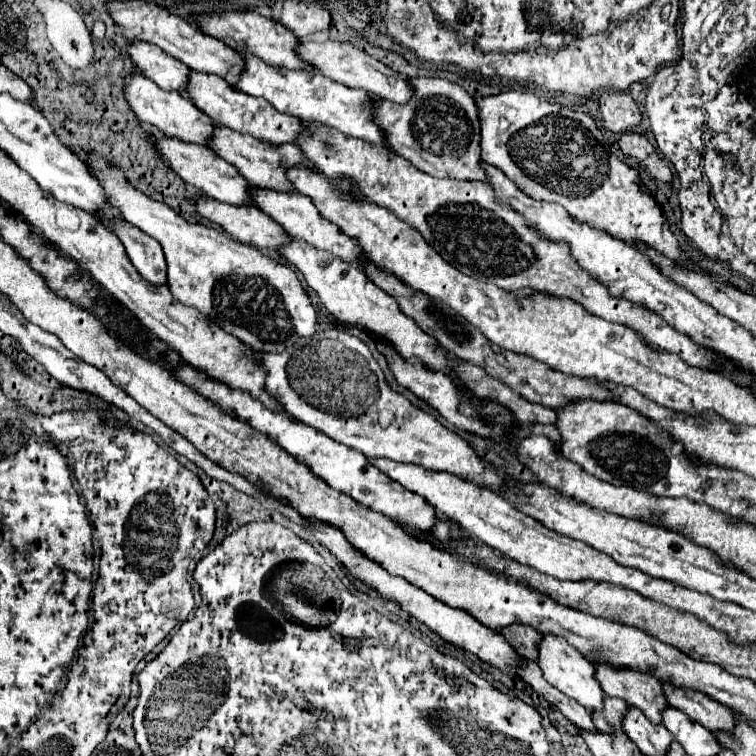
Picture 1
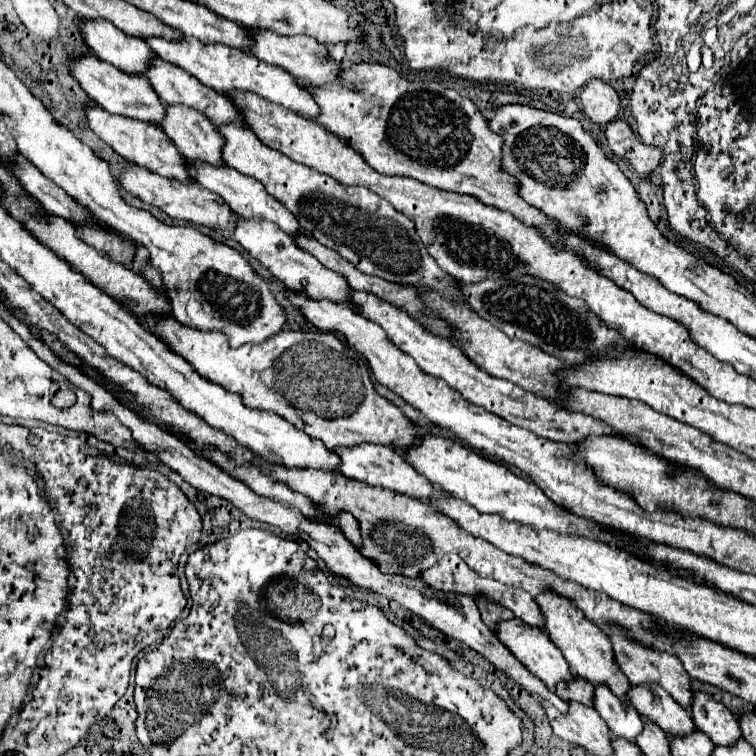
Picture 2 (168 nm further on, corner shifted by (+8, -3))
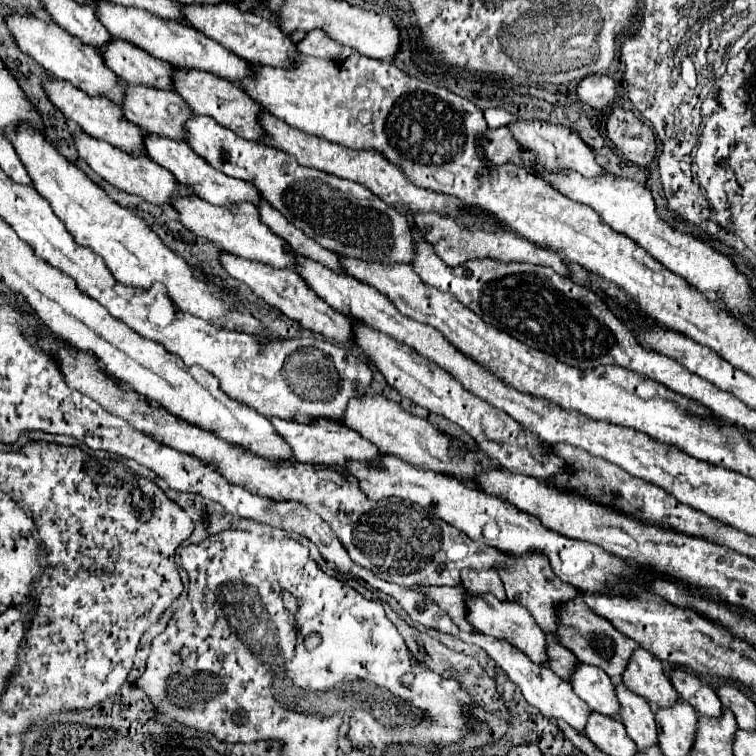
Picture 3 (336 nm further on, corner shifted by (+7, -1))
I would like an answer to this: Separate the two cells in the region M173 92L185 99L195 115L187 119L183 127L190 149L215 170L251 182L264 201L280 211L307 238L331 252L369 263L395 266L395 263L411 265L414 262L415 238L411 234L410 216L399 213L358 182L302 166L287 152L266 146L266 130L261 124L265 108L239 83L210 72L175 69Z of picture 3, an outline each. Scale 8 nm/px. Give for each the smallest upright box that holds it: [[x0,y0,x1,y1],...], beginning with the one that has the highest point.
[[173,69,267,143],[183,115,414,266]]

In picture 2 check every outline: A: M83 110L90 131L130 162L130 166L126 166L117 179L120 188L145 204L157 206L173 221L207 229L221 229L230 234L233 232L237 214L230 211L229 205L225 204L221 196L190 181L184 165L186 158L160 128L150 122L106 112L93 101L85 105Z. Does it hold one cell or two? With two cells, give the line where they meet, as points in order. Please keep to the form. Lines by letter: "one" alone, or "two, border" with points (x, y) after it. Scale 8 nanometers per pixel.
A: two, border (130, 164), (136, 163), (160, 175), (189, 181)

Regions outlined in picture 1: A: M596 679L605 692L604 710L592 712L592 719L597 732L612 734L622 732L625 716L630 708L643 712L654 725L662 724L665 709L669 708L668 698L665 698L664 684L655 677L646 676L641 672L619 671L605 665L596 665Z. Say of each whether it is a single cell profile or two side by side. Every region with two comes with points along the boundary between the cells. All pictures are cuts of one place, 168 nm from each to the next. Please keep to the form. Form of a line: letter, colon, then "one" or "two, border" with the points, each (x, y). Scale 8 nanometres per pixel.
A: two, border (606, 696), (621, 698), (630, 707)

